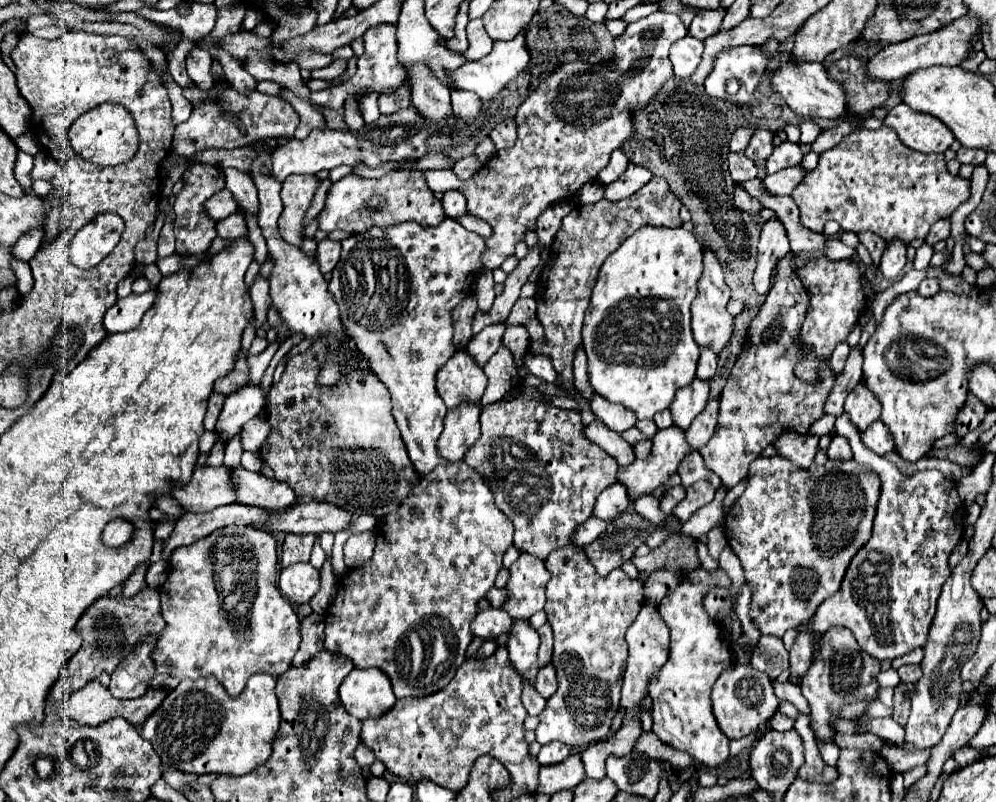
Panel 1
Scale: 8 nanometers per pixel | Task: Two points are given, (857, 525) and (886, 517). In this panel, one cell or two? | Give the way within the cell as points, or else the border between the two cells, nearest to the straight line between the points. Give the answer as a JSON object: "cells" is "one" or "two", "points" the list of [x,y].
{"cells":"two","points":[[849,564],[853,556],[857,555],[857,552],[864,547],[872,536],[873,522],[881,495],[881,479],[878,479]]}

